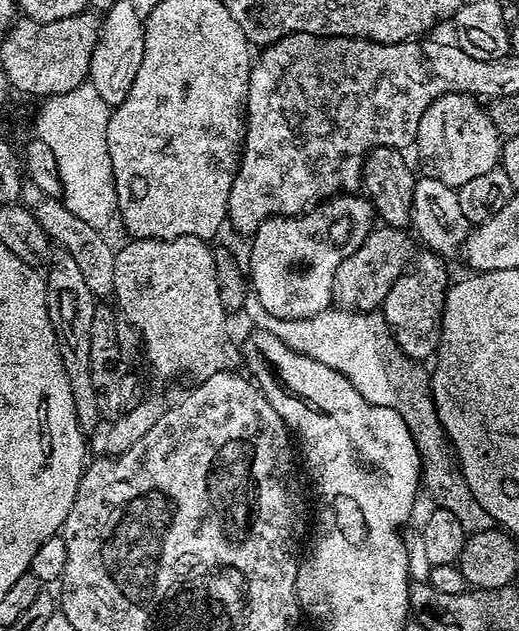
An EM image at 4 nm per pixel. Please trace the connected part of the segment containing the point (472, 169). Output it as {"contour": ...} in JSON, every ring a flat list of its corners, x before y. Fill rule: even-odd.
{"contour":[[448,92,436,97,424,117,420,117,420,129,416,140,418,155,422,158,425,178,444,181,455,189,499,166,503,140,489,119,487,108,475,96,464,92]]}

